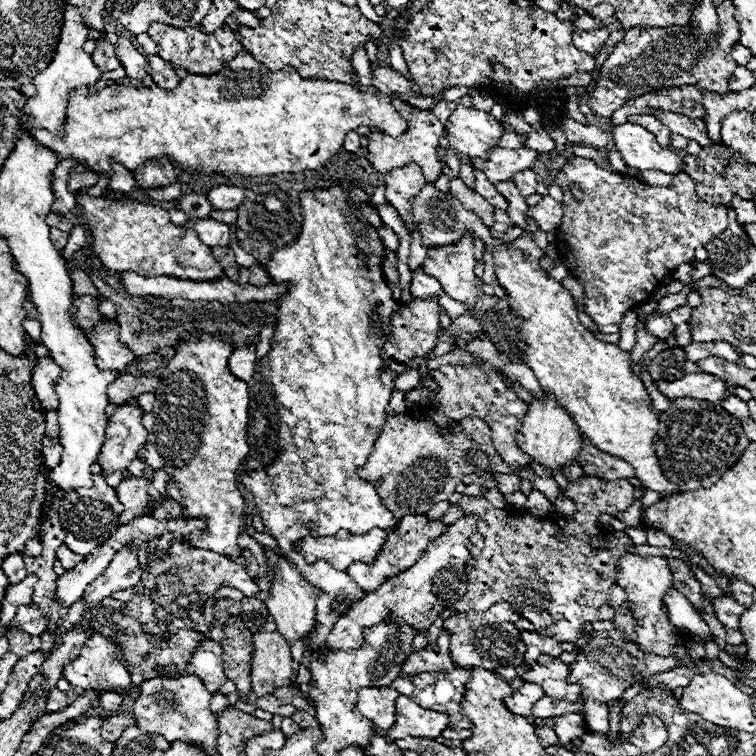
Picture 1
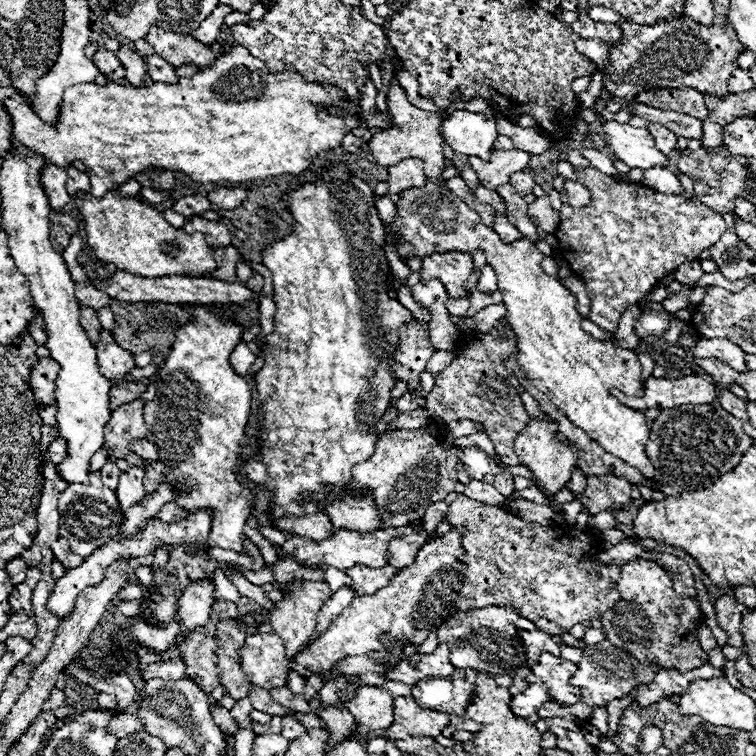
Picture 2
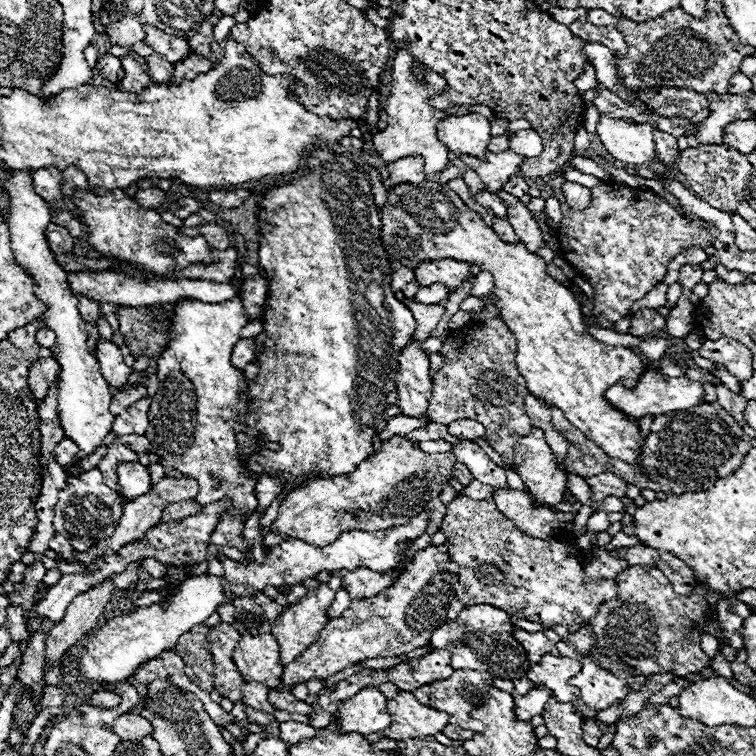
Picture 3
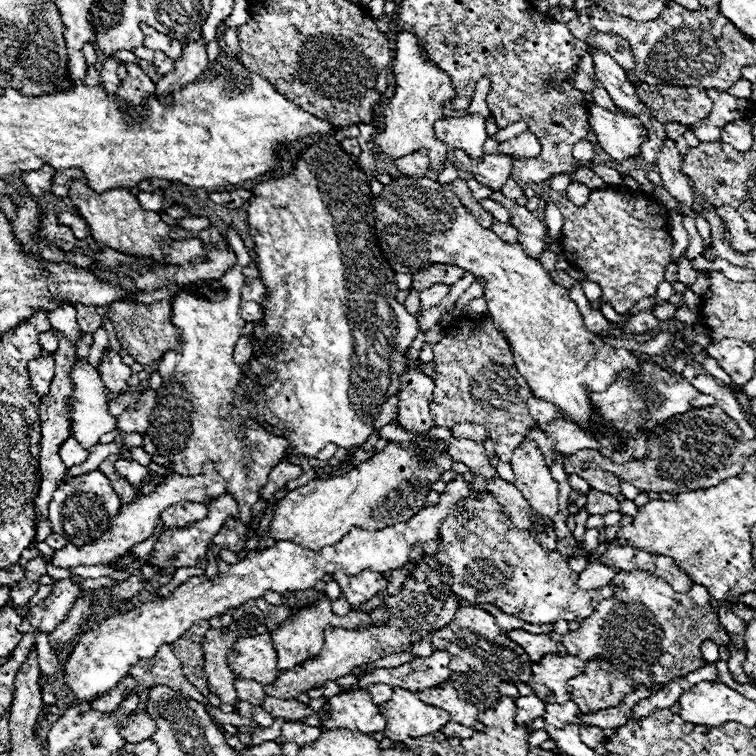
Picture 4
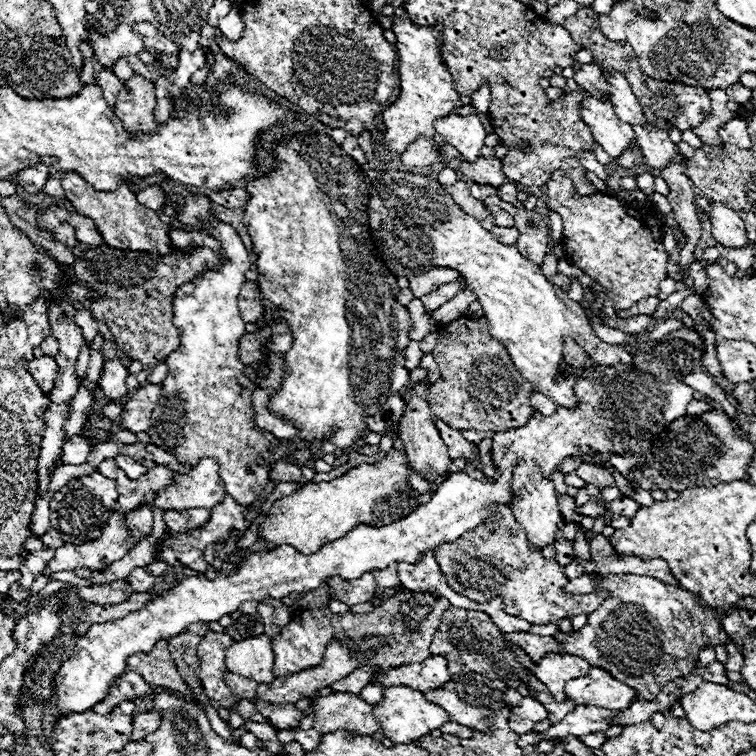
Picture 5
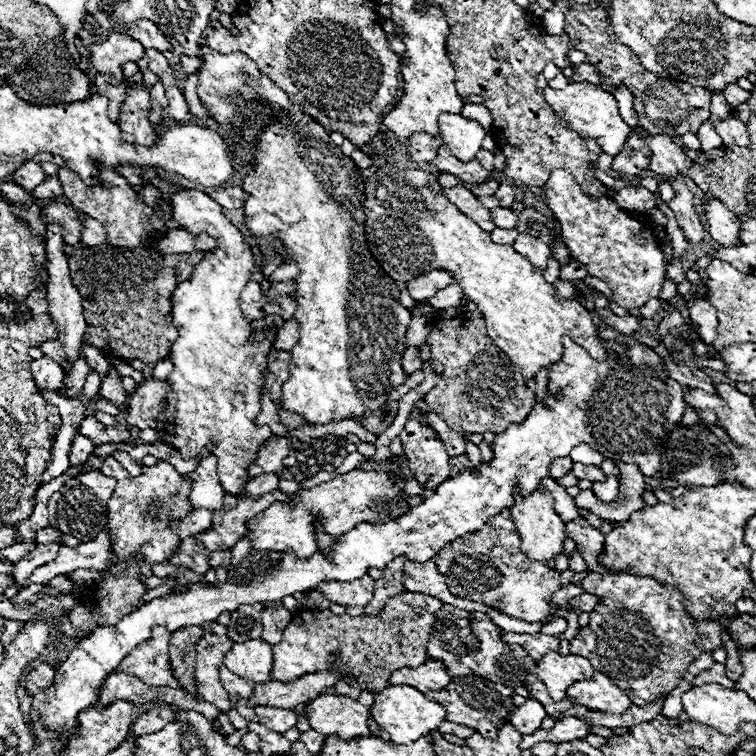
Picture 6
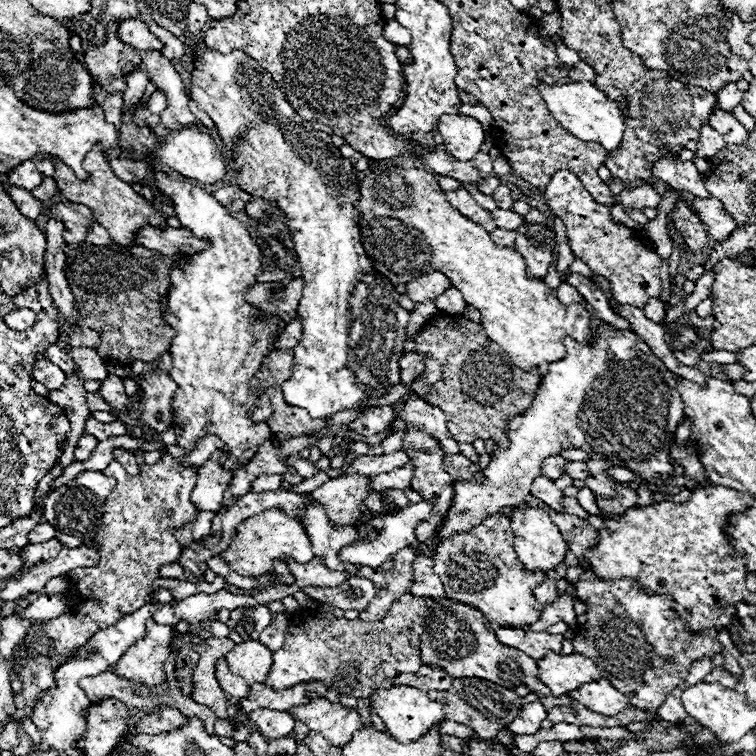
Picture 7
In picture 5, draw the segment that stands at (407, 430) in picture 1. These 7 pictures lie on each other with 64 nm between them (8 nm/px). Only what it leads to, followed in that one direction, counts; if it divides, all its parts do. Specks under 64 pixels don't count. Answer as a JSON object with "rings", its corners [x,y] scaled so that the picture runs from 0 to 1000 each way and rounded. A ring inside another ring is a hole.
{"rings":[[[519,593],[505,608],[500,608],[495,614],[476,614],[450,632],[442,632],[437,638],[421,638],[421,640],[407,638],[399,646],[394,646],[392,651],[386,651],[384,656],[376,656],[368,664],[362,664],[360,675],[344,693],[344,712],[362,722],[384,720],[384,722],[392,722],[392,728],[397,728],[399,733],[418,733],[418,728],[423,728],[429,720],[450,714],[458,704],[463,704],[474,693],[484,693],[492,698],[519,693],[519,690],[545,680],[553,672],[550,659],[556,653],[540,643],[540,622],[545,622],[545,616],[542,616],[534,595]]]}

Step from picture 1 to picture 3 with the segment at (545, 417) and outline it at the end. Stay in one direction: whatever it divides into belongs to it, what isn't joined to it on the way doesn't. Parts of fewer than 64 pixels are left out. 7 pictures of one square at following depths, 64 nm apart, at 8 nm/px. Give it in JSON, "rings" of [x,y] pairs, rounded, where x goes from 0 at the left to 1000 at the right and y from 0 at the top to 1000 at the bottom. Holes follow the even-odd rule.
{"rings":[[[706,563],[696,577],[685,582],[685,587],[680,590],[680,619],[690,630],[696,648],[704,651],[712,661],[717,661],[720,667],[738,667],[743,661],[749,638],[751,638],[751,622],[746,614],[743,616],[735,614],[733,598],[720,579],[720,569]]]}

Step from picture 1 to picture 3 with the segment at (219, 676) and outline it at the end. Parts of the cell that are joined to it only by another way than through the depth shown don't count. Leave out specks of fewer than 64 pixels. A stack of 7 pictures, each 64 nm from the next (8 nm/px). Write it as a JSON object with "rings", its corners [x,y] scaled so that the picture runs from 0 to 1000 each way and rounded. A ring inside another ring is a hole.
{"rings":[[[270,825],[254,828],[251,836],[238,841],[230,862],[243,873],[249,897],[267,913],[283,913],[283,889],[280,889],[280,865],[275,854],[275,831]]]}

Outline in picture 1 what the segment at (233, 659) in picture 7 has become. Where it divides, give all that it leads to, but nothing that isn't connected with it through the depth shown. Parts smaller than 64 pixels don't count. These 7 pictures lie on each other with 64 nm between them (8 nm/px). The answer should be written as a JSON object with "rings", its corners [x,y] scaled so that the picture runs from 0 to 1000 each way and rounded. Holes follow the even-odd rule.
{"rings":[[[341,836],[336,839],[336,870],[333,870],[333,915],[317,929],[315,939],[336,944],[341,939],[339,923],[360,918],[368,907],[386,905],[386,865],[378,844],[368,836]]]}

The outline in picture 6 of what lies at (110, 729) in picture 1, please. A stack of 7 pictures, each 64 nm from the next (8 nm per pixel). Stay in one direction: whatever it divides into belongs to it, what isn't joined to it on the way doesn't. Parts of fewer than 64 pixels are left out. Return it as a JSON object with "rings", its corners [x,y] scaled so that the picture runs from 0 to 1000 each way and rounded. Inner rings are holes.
{"rings":[[[225,934],[204,937],[201,942],[185,944],[185,947],[180,950],[180,955],[175,958],[175,971],[177,971],[177,974],[201,971],[201,968],[206,968],[206,966],[214,966],[225,952],[228,952],[228,937],[225,937]]]}

